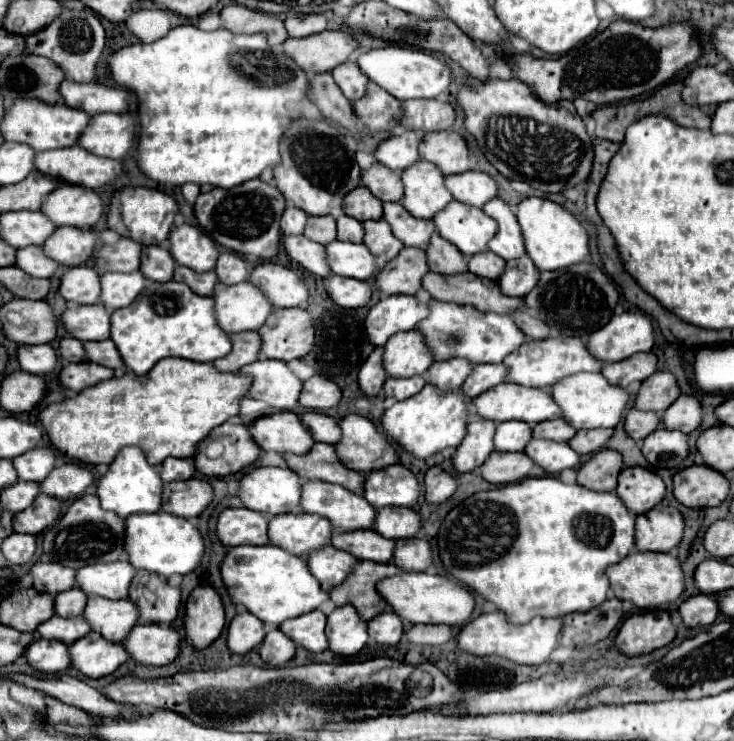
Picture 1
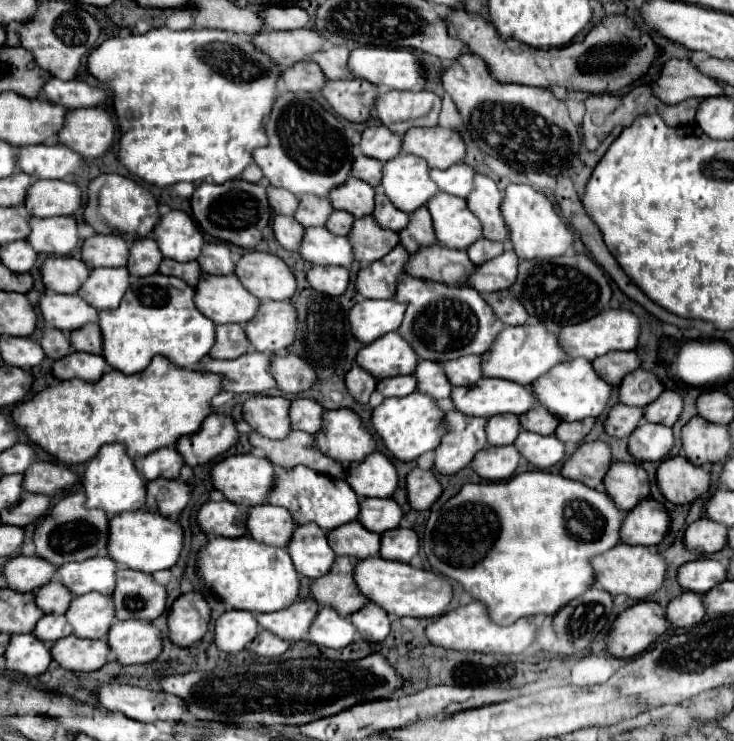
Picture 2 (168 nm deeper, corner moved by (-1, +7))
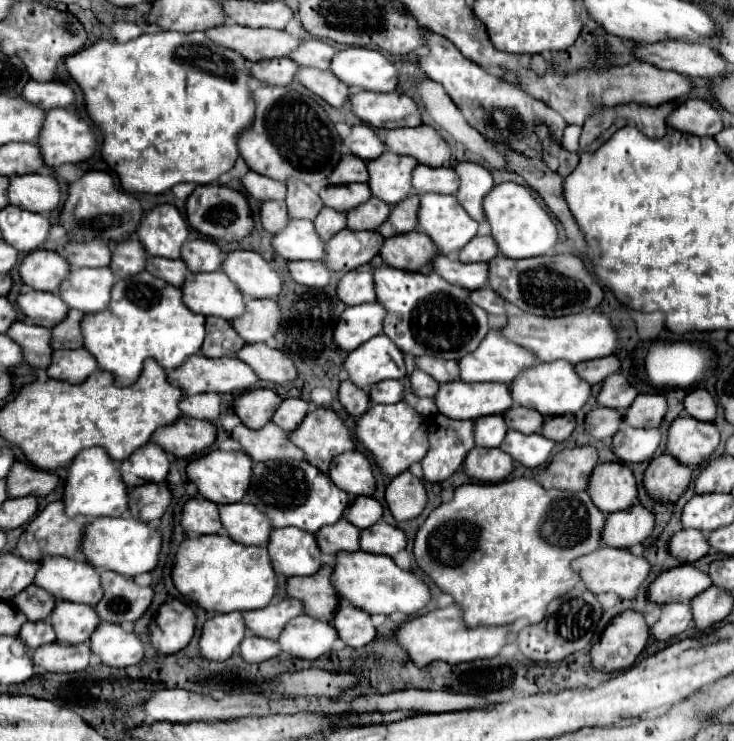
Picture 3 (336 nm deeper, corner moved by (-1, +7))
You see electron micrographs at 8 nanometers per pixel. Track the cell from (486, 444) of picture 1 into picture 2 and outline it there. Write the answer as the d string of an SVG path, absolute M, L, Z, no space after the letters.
M447 411L447 433L435 449L433 469L441 475L455 475L469 465L475 453L487 445L485 423L487 419L483 417L467 417L457 411Z

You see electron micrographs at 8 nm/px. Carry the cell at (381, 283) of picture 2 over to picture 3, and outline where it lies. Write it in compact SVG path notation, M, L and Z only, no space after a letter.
M373 263L361 265L359 269L353 269L353 271L345 273L339 281L339 287L337 287L339 299L345 305L359 305L359 303L375 301L377 295L375 295L373 273L375 273Z

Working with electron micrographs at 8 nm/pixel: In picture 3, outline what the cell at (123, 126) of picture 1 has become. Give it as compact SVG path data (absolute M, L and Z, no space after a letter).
M51 109L43 123L43 133L37 145L47 157L47 165L87 161L97 149L99 137L89 121L79 117L75 109Z

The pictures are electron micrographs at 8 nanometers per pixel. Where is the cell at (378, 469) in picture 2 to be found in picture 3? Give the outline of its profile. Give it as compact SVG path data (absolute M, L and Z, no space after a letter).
M351 451L335 457L329 469L329 477L345 489L349 495L373 495L377 489L377 481L373 475L373 463L361 451Z

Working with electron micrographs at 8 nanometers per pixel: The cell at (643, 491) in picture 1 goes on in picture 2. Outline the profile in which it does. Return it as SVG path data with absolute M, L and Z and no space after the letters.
M615 461L603 479L603 487L623 513L631 511L637 503L649 497L649 479L639 463Z

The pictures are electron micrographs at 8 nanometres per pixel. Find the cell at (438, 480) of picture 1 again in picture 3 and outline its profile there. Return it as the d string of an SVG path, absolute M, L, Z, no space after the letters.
M403 471L393 477L385 491L385 501L397 521L415 519L427 505L427 491L421 479Z

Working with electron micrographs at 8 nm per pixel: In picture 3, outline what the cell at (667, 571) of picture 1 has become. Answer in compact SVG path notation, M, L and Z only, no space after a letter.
M601 545L597 551L575 559L571 563L571 567L575 571L579 571L579 575L583 577L583 581L587 585L587 589L591 589L595 595L613 591L621 599L637 597L637 591L639 591L641 583L647 579L649 571L651 571L651 563L645 557L637 557L629 549L617 549L617 547L609 547L609 545Z

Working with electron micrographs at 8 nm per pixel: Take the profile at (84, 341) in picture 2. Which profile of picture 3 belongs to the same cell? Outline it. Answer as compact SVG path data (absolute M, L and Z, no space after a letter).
M71 309L71 313L67 315L67 321L61 321L53 329L53 339L51 339L53 349L81 349L81 347L85 347L83 333L81 333L83 317L85 317L83 311Z

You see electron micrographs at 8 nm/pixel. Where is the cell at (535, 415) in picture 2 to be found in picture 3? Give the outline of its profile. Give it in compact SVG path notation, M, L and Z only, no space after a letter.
M513 407L507 413L503 413L507 427L513 427L515 431L521 431L525 435L539 433L543 429L545 417L541 413L535 413L535 409L523 409L523 407Z

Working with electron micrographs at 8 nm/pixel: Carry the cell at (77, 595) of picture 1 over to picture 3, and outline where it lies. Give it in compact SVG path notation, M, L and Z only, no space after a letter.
M29 585L29 589L19 593L19 597L13 601L13 605L21 613L25 613L29 621L43 621L53 613L57 599L51 593L43 591L41 587Z

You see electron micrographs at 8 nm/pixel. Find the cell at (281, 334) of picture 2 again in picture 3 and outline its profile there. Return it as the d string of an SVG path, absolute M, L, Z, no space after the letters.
M275 299L247 301L247 309L245 309L243 317L235 319L235 323L233 323L235 331L239 331L239 335L243 337L245 343L265 343L269 337L275 337L275 333L279 331L279 325L281 325L281 309Z

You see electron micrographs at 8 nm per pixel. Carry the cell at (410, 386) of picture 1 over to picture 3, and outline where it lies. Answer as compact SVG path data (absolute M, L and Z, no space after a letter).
M379 381L369 391L371 403L397 403L403 397L401 381Z

